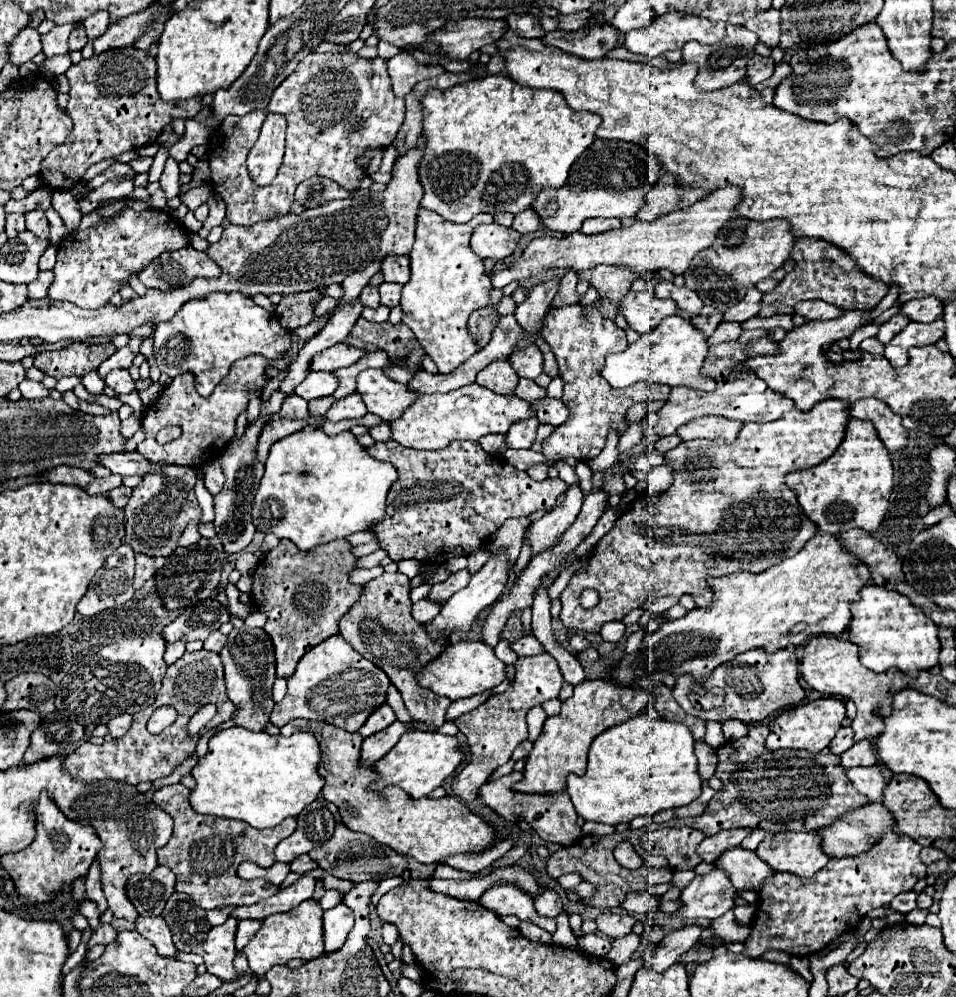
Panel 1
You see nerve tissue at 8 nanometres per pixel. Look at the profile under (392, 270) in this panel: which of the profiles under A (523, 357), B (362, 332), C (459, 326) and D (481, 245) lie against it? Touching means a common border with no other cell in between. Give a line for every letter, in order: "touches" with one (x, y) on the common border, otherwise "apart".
A: apart
B: apart
C: touches (410, 270)
D: apart

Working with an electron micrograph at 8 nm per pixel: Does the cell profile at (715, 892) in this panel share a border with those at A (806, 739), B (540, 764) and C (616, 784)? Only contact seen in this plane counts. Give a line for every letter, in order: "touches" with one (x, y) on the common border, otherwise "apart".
A: apart
B: apart
C: apart

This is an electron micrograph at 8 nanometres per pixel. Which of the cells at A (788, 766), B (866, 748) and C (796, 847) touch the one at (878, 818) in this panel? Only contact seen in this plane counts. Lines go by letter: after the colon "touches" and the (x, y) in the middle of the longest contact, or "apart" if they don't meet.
A: touches (842, 815)
B: apart
C: touches (821, 846)

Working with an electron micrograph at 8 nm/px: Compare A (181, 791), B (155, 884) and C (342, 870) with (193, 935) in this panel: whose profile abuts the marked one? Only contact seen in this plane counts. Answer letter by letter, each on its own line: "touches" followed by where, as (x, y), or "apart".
A: touches (191, 899)
B: touches (165, 903)
C: apart

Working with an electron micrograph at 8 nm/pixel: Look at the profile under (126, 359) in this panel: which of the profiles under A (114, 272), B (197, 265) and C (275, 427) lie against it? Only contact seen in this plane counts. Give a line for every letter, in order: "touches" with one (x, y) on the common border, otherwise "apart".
A: apart
B: apart
C: apart

